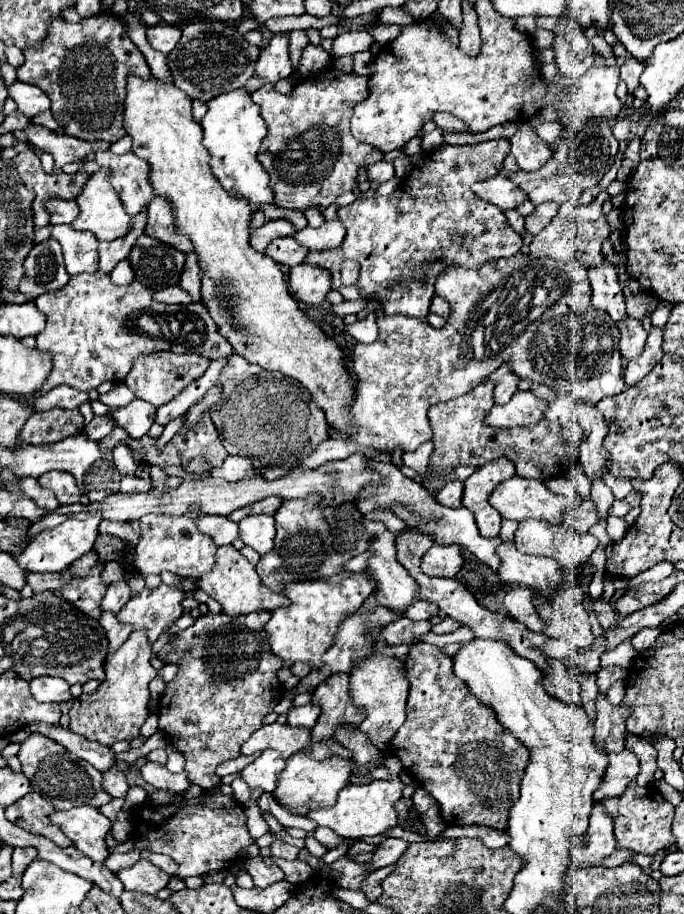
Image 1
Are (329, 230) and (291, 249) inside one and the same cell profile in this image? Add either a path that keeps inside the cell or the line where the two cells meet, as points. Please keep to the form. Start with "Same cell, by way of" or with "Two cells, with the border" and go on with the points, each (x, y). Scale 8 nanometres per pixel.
Two cells, with the border (293, 236), (293, 238), (296, 239), (298, 243), (300, 243), (300, 245), (303, 245), (305, 248), (308, 248), (309, 251)

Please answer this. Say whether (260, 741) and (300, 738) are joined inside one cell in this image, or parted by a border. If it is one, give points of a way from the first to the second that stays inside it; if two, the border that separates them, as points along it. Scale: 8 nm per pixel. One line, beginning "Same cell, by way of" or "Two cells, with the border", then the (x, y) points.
Same cell, by way of (292, 742)

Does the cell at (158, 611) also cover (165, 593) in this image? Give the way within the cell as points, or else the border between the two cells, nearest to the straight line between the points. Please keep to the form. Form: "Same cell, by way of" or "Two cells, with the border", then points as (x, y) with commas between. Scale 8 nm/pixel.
Same cell, by way of (158, 601)

